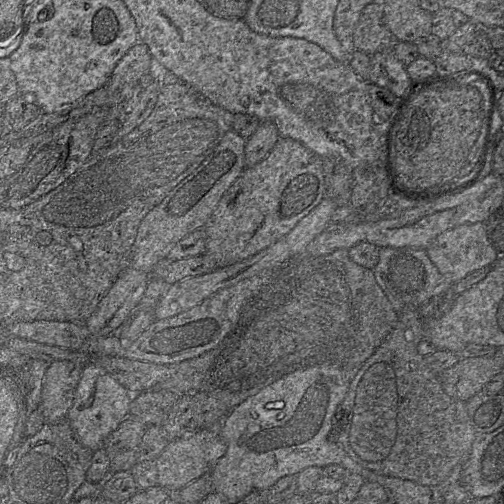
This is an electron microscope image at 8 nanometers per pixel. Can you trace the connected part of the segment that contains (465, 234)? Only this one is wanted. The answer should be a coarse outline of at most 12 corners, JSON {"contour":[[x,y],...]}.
{"contour":[[486,223],[445,231],[427,254],[450,286],[500,257]]}

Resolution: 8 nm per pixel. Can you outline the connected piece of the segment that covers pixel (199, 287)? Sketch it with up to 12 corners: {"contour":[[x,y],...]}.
{"contour":[[250,264],[219,268],[170,286],[158,320],[188,311],[239,281]]}

